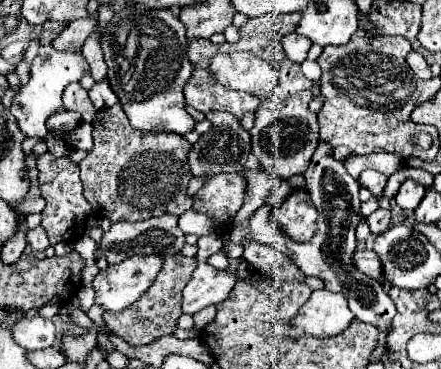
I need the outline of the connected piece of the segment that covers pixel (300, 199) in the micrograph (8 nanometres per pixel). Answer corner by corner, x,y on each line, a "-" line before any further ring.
294,190
278,208
272,210
270,222
294,242
306,242
316,230
316,208
306,190

